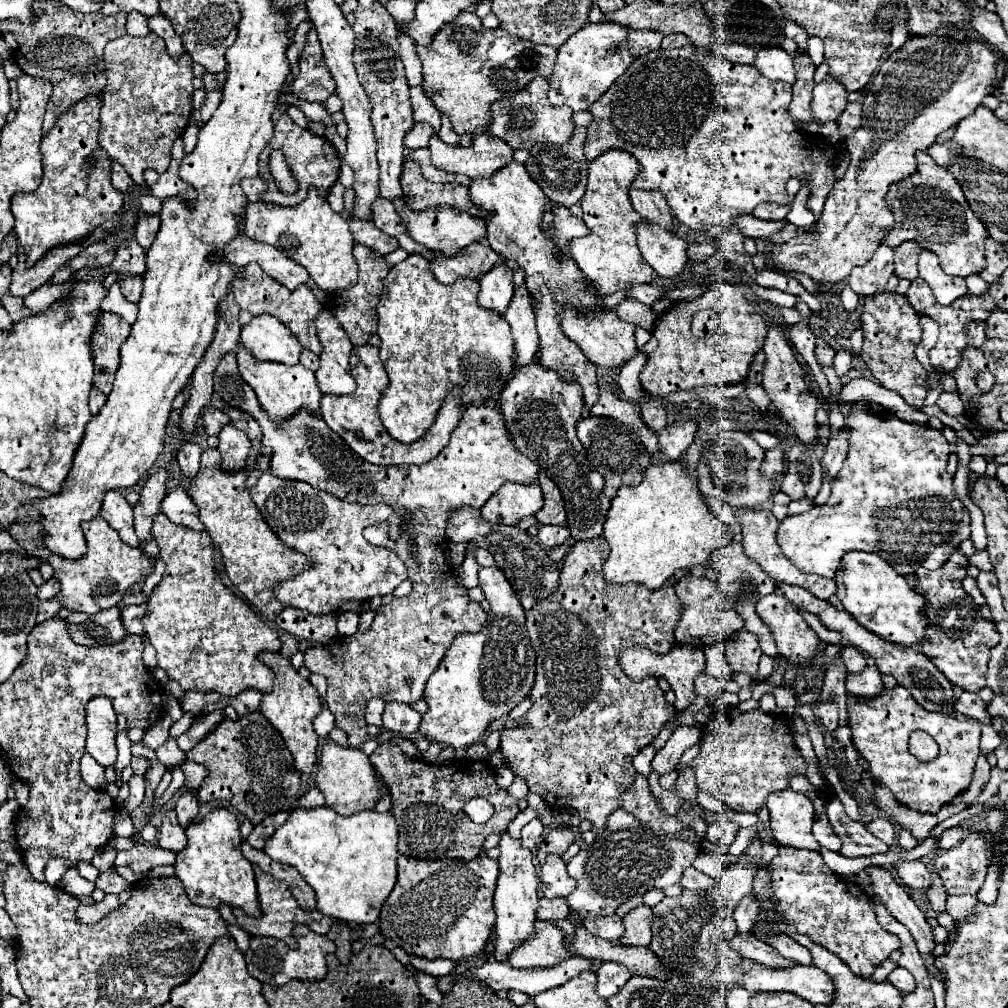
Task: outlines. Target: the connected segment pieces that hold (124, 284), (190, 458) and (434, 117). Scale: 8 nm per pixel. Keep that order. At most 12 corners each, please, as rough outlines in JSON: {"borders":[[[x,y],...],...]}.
{"borders":[[[118,276],[120,290],[128,302],[138,302],[142,276]],[[182,440],[178,464],[190,482],[200,468],[202,448]],[[422,86],[410,88],[414,122],[440,130],[440,112]]]}

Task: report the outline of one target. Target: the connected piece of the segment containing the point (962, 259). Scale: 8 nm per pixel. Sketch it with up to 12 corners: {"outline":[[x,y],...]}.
{"outline":[[918,152],[918,172],[888,194],[906,240],[950,276],[986,268],[980,218],[952,172]]}

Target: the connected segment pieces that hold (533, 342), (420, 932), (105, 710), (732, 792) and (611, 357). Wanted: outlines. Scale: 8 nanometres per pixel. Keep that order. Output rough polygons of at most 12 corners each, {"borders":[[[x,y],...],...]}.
{"borders":[[[516,288],[504,320],[514,334],[518,366],[538,352],[532,296]],[[398,858],[378,928],[426,960],[484,950],[498,862]],[[108,698],[86,708],[88,754],[114,766],[116,712]],[[724,708],[702,730],[698,788],[758,812],[806,762],[780,716]],[[612,310],[562,312],[562,330],[600,368],[638,354],[634,324]]]}

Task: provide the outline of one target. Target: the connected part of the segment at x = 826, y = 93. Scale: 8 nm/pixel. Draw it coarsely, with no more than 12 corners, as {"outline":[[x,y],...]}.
{"outline":[[830,76],[816,84],[812,112],[816,122],[800,124],[814,134],[836,120],[848,104],[848,92]]}

